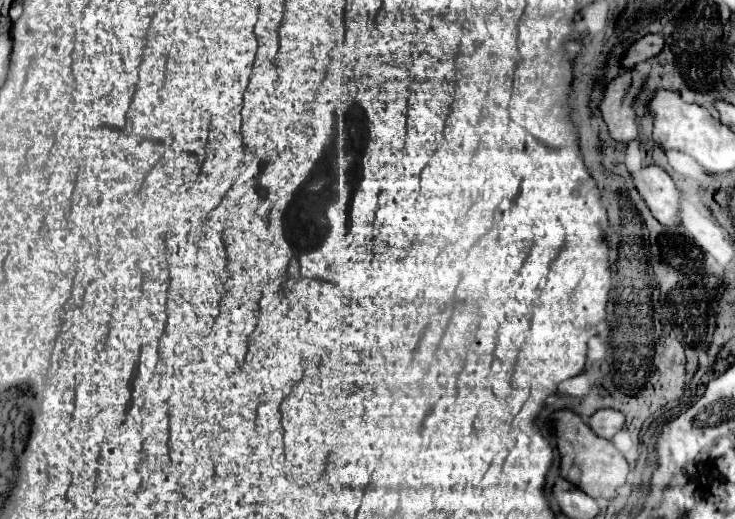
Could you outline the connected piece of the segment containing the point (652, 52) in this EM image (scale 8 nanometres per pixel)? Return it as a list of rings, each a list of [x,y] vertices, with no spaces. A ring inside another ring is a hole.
[[[645,35],[641,39],[637,39],[621,57],[621,63],[625,67],[633,67],[639,61],[645,61],[649,57],[655,57],[659,51],[663,49],[663,37],[659,35]]]

